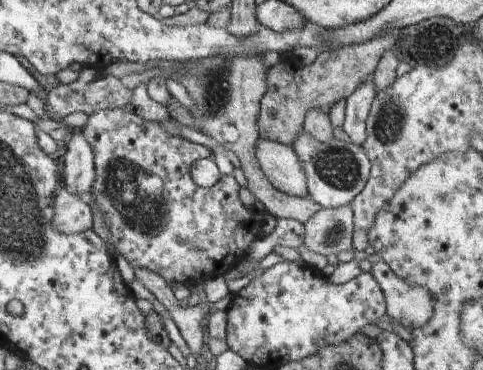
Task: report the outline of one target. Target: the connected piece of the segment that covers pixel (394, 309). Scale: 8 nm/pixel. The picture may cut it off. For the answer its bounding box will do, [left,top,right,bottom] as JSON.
[371,261,434,332]

